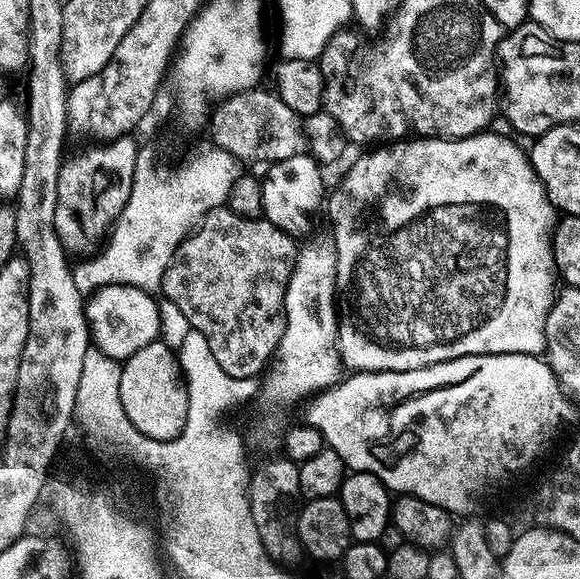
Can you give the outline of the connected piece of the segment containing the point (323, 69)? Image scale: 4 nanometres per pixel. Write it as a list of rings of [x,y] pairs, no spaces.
[[[345,28],[330,38],[325,44],[325,48],[318,56],[319,71],[323,77],[323,109],[329,112],[329,116],[333,116],[333,120],[337,120],[337,124],[341,124],[341,132],[345,132],[348,142],[356,147],[362,148],[370,142],[374,144],[390,144],[406,139],[408,135],[417,136],[419,126],[415,126],[415,118],[411,118],[411,122],[407,122],[407,118],[399,118],[399,122],[391,122],[391,110],[379,110],[379,106],[383,106],[383,102],[379,102],[379,98],[375,98],[375,94],[367,94],[367,86],[363,86],[368,79],[364,67],[355,63],[355,45],[359,42],[360,31],[358,29]]]

